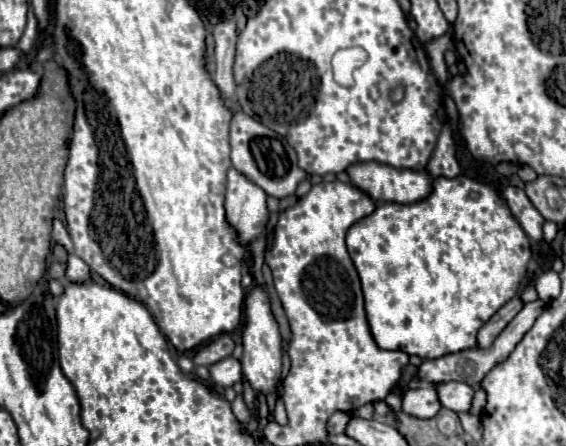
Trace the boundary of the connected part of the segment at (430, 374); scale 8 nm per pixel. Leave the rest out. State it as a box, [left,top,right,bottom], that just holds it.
[418,299,544,385]

